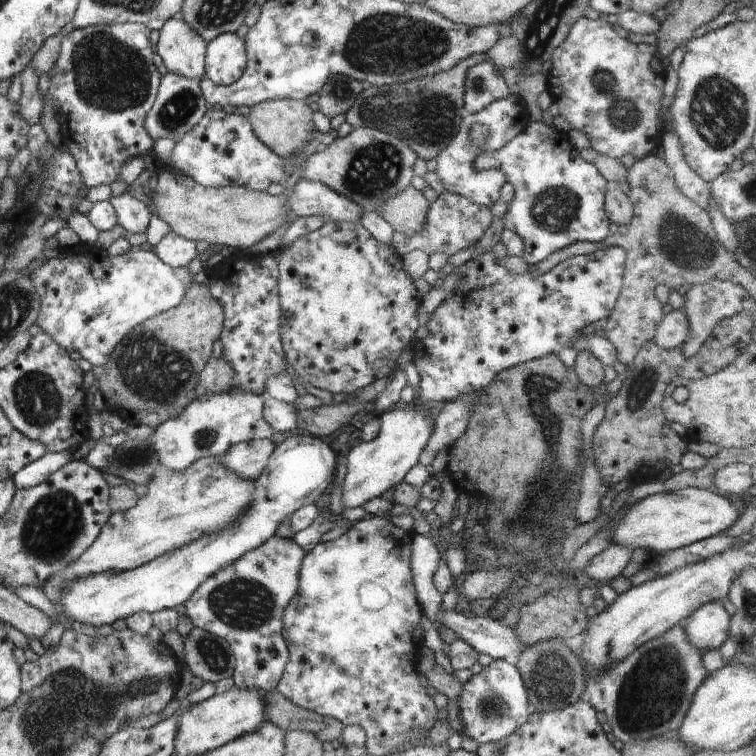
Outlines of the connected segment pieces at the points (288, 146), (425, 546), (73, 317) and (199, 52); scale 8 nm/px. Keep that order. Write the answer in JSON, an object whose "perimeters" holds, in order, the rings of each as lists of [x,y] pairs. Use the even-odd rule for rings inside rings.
{"perimeters":[[[[276,98],[276,100],[260,102],[250,107],[248,118],[259,140],[282,159],[288,159],[289,156],[295,154],[294,152],[302,151],[311,139],[312,132],[315,130],[312,113],[310,106],[302,100]]],[[[415,532],[412,537],[410,568],[412,570],[414,592],[431,622],[436,622],[441,607],[441,594],[434,586],[434,573],[438,570],[441,553],[428,536]]],[[[130,247],[122,256],[108,254],[100,258],[96,252],[90,252],[90,254],[68,252],[64,258],[53,257],[28,273],[40,297],[38,324],[41,325],[42,330],[64,350],[69,353],[76,350],[92,366],[102,367],[108,362],[108,356],[112,354],[116,345],[128,332],[131,332],[132,328],[136,328],[140,322],[152,316],[176,308],[182,302],[188,286],[193,281],[188,267],[174,268],[164,264],[153,249],[139,250],[138,247]]],[[[172,17],[159,30],[156,50],[168,72],[200,80],[205,76],[207,43],[180,17]]]]}

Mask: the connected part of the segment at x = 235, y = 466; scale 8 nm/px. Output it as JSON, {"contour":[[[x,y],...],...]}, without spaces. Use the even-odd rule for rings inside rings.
{"contour":[[[254,439],[230,446],[230,450],[219,457],[219,460],[226,470],[234,472],[236,476],[244,480],[255,480],[266,468],[274,449],[272,440]]]}

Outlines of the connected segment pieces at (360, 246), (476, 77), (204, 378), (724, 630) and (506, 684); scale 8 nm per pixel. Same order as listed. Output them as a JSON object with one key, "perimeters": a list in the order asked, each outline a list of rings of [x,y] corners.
{"perimeters":[[[[325,222],[320,228],[304,234],[300,238],[296,238],[290,246],[282,247],[275,254],[278,257],[278,292],[279,303],[282,307],[282,326],[280,326],[280,338],[282,341],[282,348],[286,360],[290,366],[296,370],[298,376],[302,376],[303,380],[310,382],[316,388],[328,390],[332,394],[344,392],[350,394],[356,392],[368,384],[372,384],[378,378],[386,377],[396,369],[398,356],[402,351],[410,346],[414,339],[414,332],[419,327],[417,319],[417,310],[421,299],[419,293],[416,291],[414,280],[404,270],[402,264],[403,258],[389,245],[378,242],[372,238],[372,234],[364,228],[362,224],[348,224],[348,222]]],[[[489,58],[468,69],[464,84],[463,99],[466,113],[476,114],[491,102],[508,98],[511,93],[500,74],[500,69]]],[[[211,357],[204,370],[200,372],[196,385],[196,397],[206,394],[222,394],[232,388],[234,368],[224,358]]],[[[721,601],[702,605],[682,622],[686,636],[698,650],[720,648],[730,634],[730,614]]],[[[494,659],[478,674],[463,684],[458,698],[459,718],[463,732],[478,744],[499,743],[516,732],[532,712],[528,702],[528,692],[518,669],[505,660]]]]}

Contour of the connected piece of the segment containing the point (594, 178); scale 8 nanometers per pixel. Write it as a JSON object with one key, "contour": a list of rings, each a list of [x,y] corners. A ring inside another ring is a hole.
{"contour":[[[530,120],[526,128],[498,152],[484,151],[478,154],[474,158],[474,166],[478,170],[498,168],[504,172],[507,182],[514,186],[514,197],[509,202],[503,221],[505,228],[522,238],[525,246],[522,256],[528,265],[538,264],[541,260],[546,260],[553,252],[571,246],[575,242],[583,240],[602,242],[610,235],[608,226],[611,222],[604,208],[605,194],[610,185],[594,163],[580,156],[580,151],[572,144],[568,133],[559,131],[555,126]]]}

